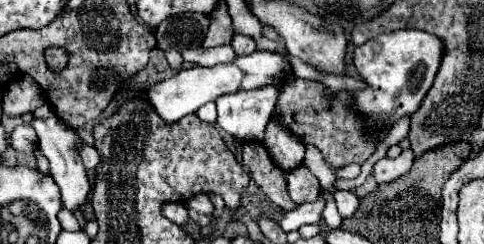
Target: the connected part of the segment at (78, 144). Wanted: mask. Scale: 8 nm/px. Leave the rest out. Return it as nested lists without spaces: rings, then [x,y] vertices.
[[[55,115],[49,117],[49,119],[43,119],[43,121],[31,121],[31,127],[37,131],[39,149],[49,159],[49,167],[51,167],[49,171],[53,173],[53,179],[55,179],[55,183],[61,189],[61,199],[63,199],[65,209],[69,209],[69,211],[81,209],[85,205],[85,201],[87,201],[89,191],[91,191],[91,183],[89,183],[87,171],[85,171],[85,167],[81,163],[81,157],[79,157],[79,149],[83,147],[85,141],[77,135],[75,129],[65,125]]]

